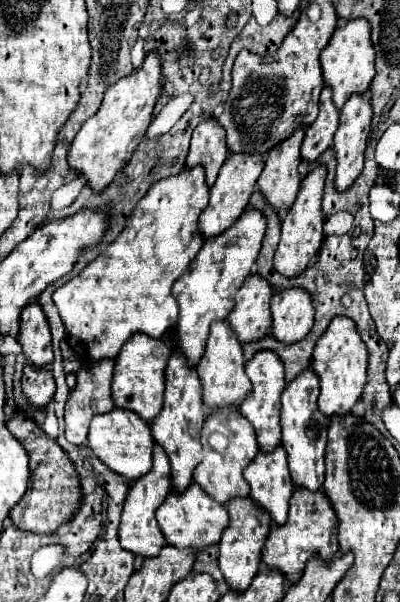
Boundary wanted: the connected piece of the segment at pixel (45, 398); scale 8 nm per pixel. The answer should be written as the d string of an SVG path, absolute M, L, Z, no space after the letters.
M29 362L23 370L23 392L35 408L45 408L55 394L55 380L49 368L33 368Z

